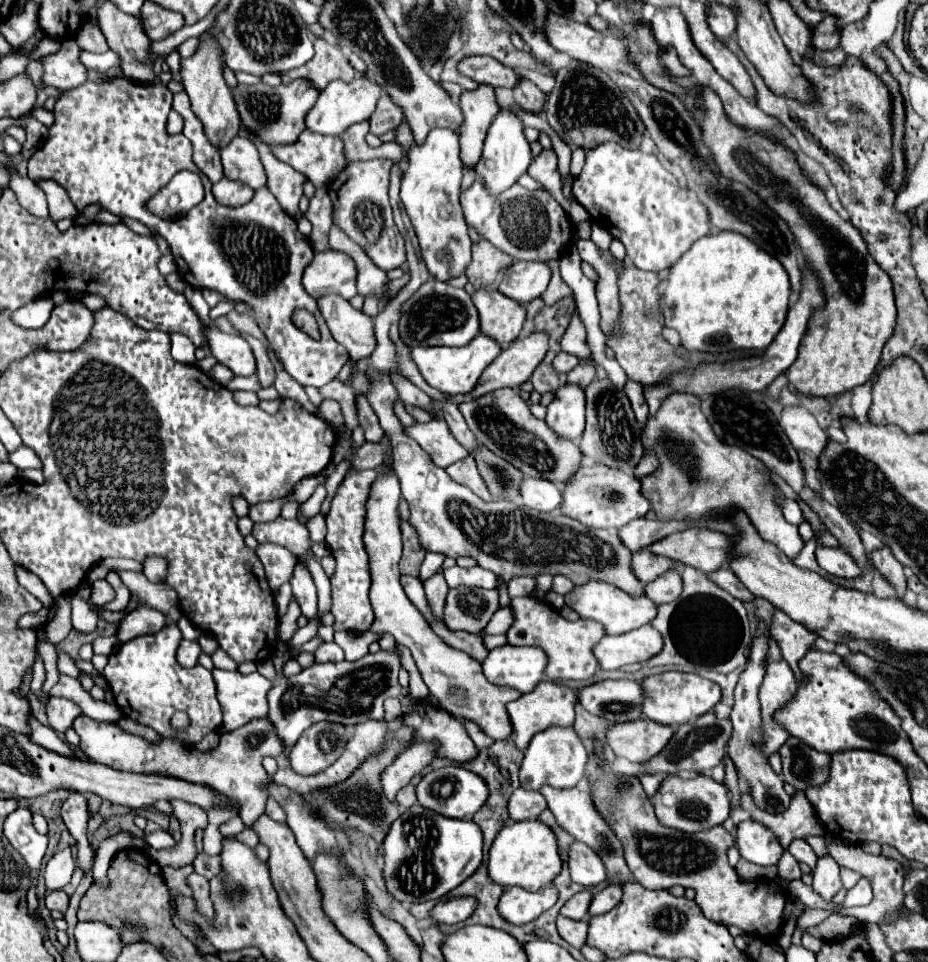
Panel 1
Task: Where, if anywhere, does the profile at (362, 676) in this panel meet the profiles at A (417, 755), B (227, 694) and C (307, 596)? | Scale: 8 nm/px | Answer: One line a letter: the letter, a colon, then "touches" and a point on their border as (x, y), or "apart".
A: apart
B: touches (267, 698)
C: apart

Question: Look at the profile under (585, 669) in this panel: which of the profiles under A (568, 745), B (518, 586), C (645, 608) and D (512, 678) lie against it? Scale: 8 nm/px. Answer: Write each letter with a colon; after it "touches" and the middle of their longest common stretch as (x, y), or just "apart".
A: apart
B: touches (520, 595)
C: touches (595, 621)
D: touches (537, 647)

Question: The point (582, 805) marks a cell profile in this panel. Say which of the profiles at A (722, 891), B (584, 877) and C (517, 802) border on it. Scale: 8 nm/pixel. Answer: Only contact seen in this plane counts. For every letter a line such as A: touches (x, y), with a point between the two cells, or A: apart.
A: touches (615, 835)
B: touches (596, 854)
C: touches (544, 797)

